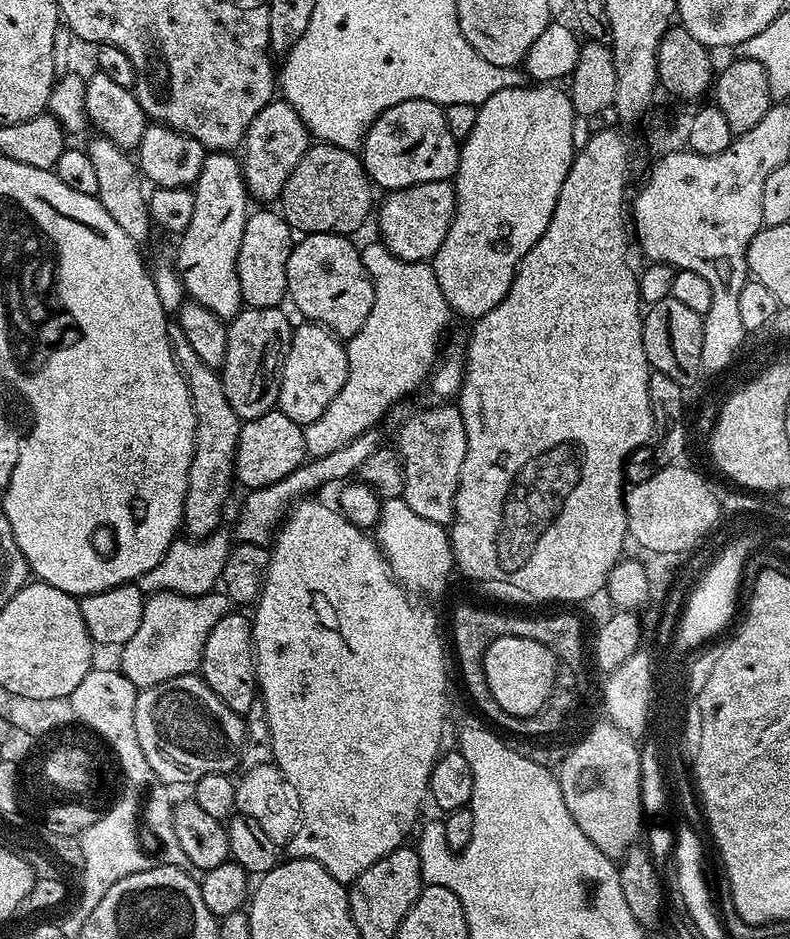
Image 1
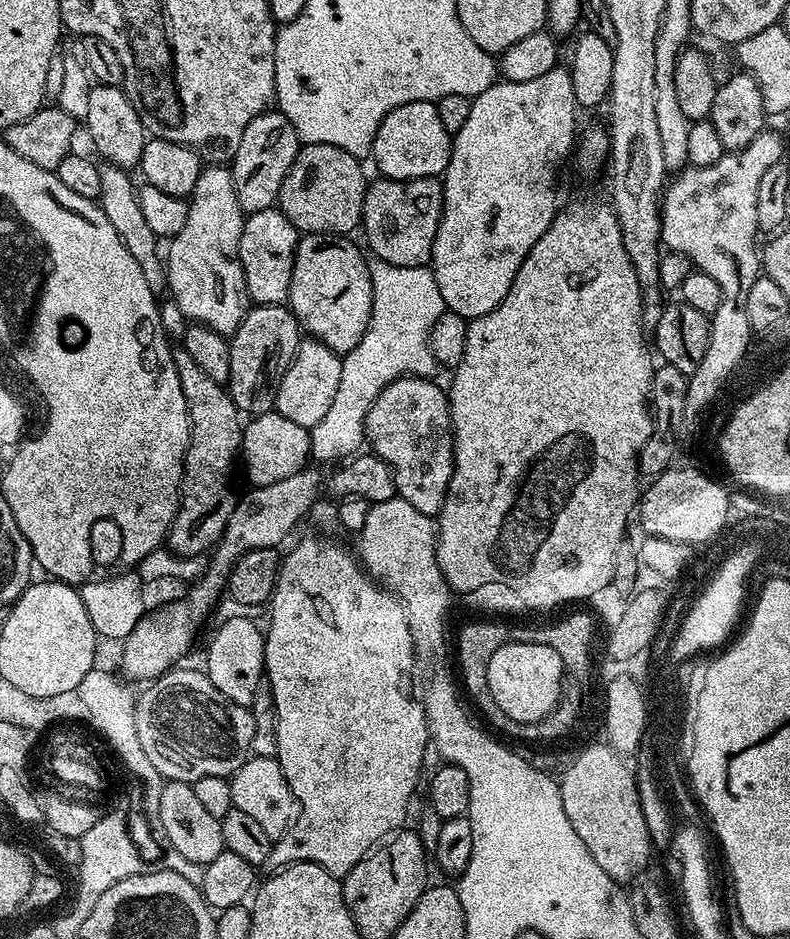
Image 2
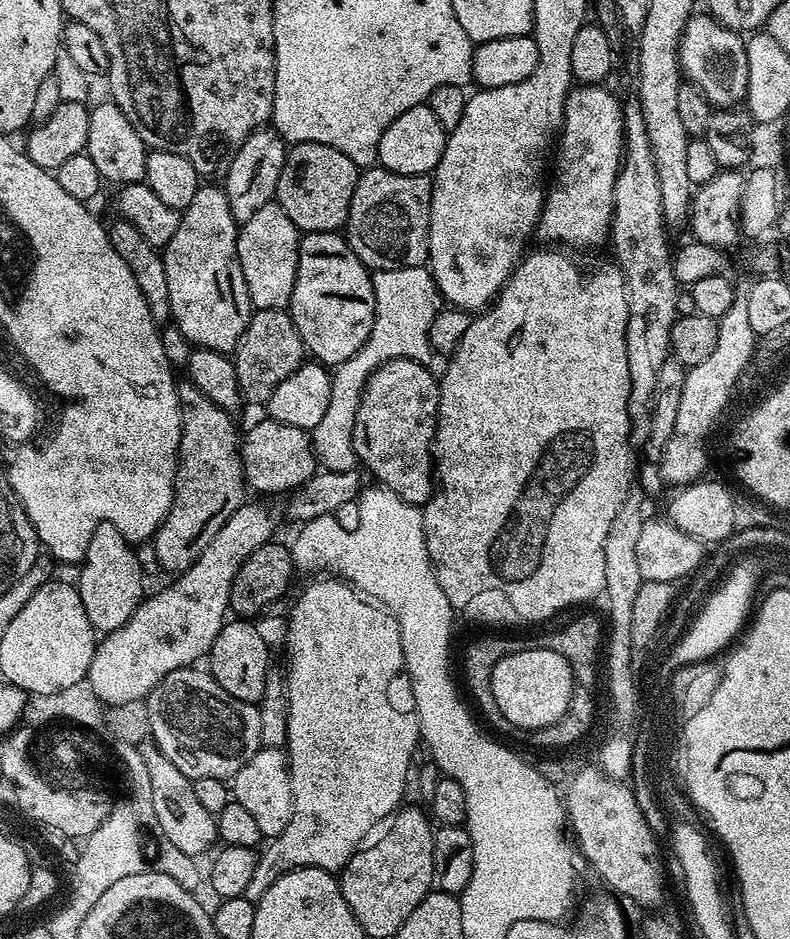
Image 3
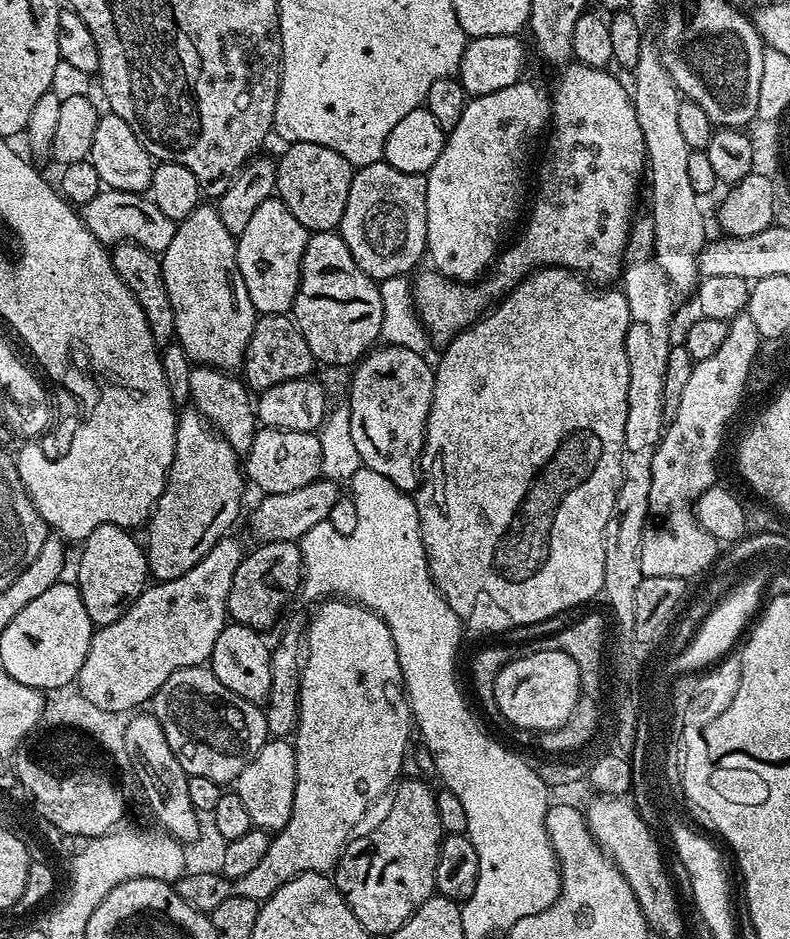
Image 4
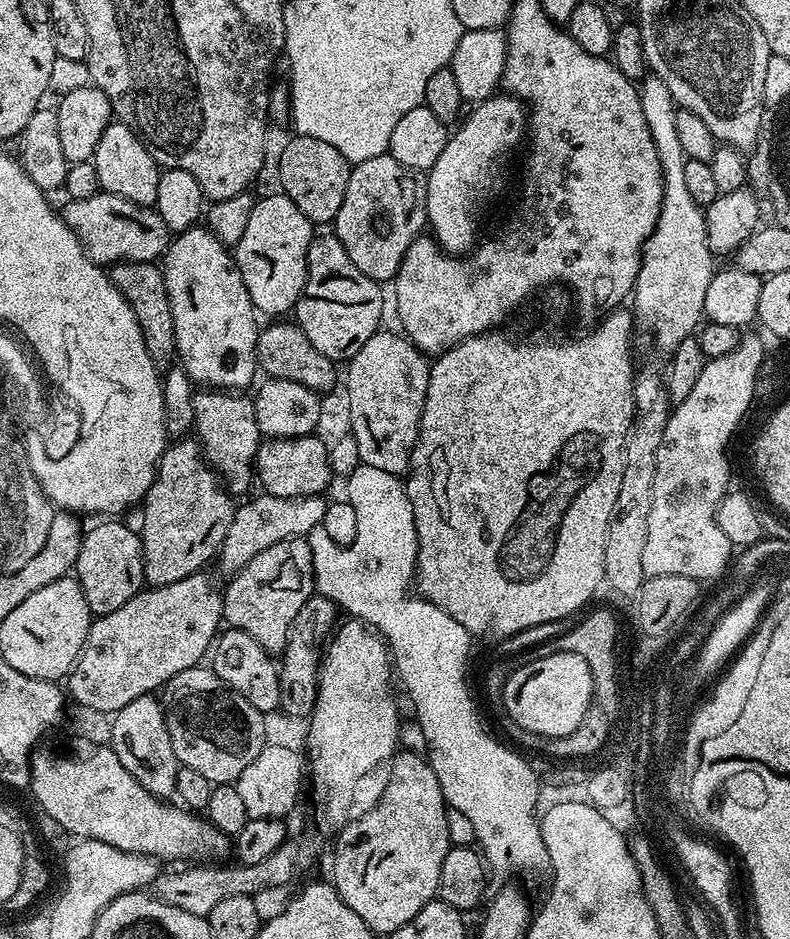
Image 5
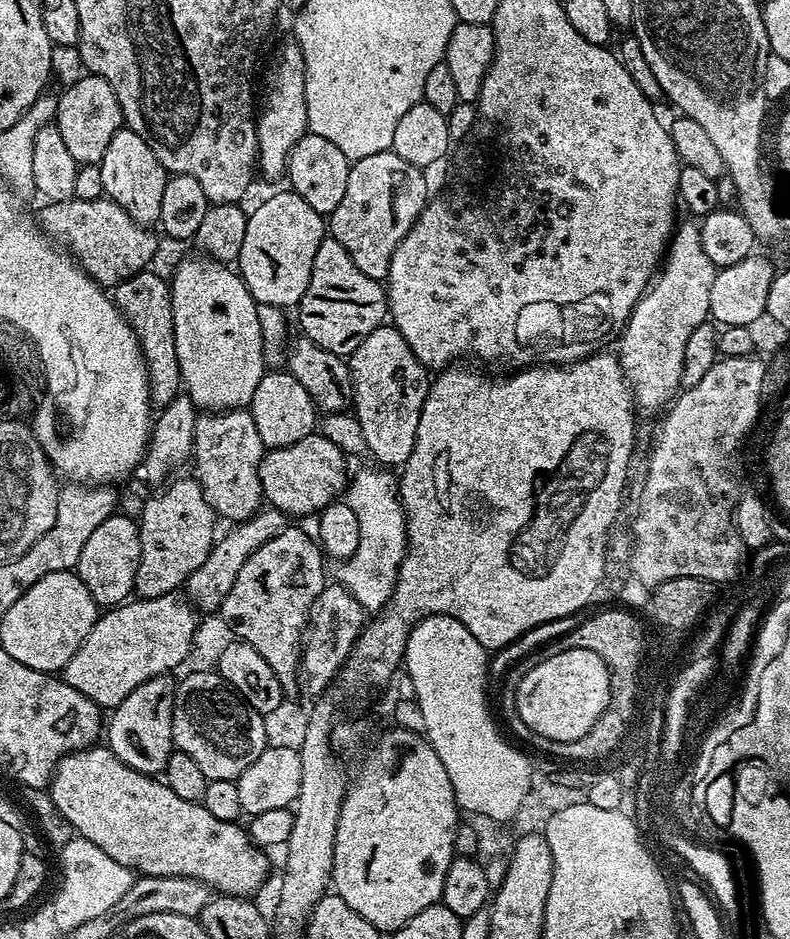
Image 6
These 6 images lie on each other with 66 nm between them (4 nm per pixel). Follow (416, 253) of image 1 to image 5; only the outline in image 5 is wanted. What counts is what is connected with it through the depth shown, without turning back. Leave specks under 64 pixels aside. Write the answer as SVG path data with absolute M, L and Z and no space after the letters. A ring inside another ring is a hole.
M390 154L366 158L366 162L352 165L350 182L346 182L346 198L342 198L342 206L338 209L334 221L334 235L342 242L342 246L346 246L350 262L354 262L354 266L358 266L358 270L362 270L366 278L377 282L395 281L406 250L410 250L417 236L426 228L428 216L425 181L425 177L417 169L402 166L402 162L398 162Z

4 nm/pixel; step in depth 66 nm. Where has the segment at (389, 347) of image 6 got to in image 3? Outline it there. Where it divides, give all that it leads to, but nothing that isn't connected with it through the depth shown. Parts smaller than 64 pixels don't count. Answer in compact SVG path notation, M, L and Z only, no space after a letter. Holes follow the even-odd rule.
M401 358L374 370L354 418L357 461L365 464L383 487L417 506L428 503L434 487L434 464L430 457L432 441L436 438L440 385L428 367L427 363Z

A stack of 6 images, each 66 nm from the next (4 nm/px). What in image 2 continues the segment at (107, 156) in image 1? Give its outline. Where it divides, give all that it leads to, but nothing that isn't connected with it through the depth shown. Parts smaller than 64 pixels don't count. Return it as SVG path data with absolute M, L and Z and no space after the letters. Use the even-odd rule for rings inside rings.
M107 162L100 164L100 173L102 174L102 190L98 201L100 208L106 214L106 218L110 218L114 230L118 230L118 238L122 238L126 250L130 250L134 262L142 268L142 275L146 278L150 290L157 294L163 293L166 288L166 264L161 256L161 245L160 248L156 245L159 244L158 238L154 230L150 230L150 222L146 222L146 216L142 214L137 185L135 183L132 185L132 180L128 177L131 175L125 169Z

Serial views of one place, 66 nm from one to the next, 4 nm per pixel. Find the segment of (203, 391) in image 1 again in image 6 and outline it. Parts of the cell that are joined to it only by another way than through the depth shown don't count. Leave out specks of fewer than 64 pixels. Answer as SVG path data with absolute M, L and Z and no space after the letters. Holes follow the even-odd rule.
M191 475L176 479L169 479L159 490L153 491L156 493L145 502L138 515L140 557L134 592L142 600L162 598L183 589L190 574L206 562L218 536L218 517L210 502L206 502L200 483Z

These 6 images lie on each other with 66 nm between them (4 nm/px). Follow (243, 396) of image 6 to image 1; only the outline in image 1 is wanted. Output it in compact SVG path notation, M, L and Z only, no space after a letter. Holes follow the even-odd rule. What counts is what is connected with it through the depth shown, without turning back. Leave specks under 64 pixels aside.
M208 152L202 162L202 174L194 185L194 215L190 217L190 226L186 226L186 230L179 237L180 245L174 251L174 263L180 272L185 293L206 306L206 310L214 310L214 314L218 314L225 322L237 316L244 304L236 263L238 246L242 246L242 230L246 230L250 215L248 204L250 205L250 197L244 184L241 161L230 152Z

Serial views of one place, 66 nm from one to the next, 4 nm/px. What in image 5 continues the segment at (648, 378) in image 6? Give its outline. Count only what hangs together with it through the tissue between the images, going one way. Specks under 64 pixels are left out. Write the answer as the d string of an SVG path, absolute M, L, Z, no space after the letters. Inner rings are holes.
M651 74L639 81L638 91L642 114L646 114L646 126L650 126L650 136L654 138L654 146L658 149L664 189L658 222L648 236L644 254L640 257L640 273L634 289L634 316L656 335L656 344L664 354L671 354L687 336L697 331L704 316L706 286L710 286L714 271L714 253L706 238L704 208L694 202L690 189L686 187L686 162L689 159L682 150L674 127L678 111L674 98L670 90L666 90L666 82Z

